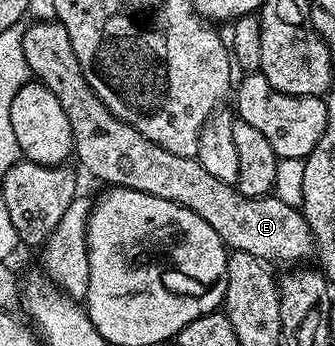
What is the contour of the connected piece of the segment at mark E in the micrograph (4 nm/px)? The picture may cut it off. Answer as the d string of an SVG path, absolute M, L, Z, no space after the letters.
M34 20L29 23L31 26L21 31L23 40L24 58L27 61L31 75L43 86L48 88L48 92L52 92L52 96L56 96L56 100L60 100L60 108L64 108L64 113L67 114L68 122L72 126L74 140L74 156L78 158L83 168L92 176L106 182L105 184L122 187L132 187L136 191L142 191L145 194L158 196L164 200L172 200L173 203L180 204L184 208L188 208L192 212L196 212L196 216L200 216L200 220L205 220L212 228L216 228L216 236L220 236L220 240L226 245L227 251L230 252L248 252L252 256L262 259L267 264L275 264L274 262L283 262L286 268L294 268L305 258L313 259L316 251L314 249L314 237L308 228L308 220L302 215L301 209L297 205L289 206L282 198L274 198L275 196L267 196L264 198L249 198L238 191L237 185L225 182L224 180L216 180L216 176L211 176L204 168L204 164L200 164L197 158L185 158L177 156L174 152L168 152L167 149L161 148L160 145L154 144L152 140L148 140L143 133L140 133L136 128L132 128L128 123L114 116L112 112L108 112L106 105L100 100L100 96L96 96L96 92L92 92L92 88L88 84L88 80L84 80L84 72L80 68L80 60L76 60L76 52L72 52L72 39L68 37L68 28L64 28L64 24L57 20Z

